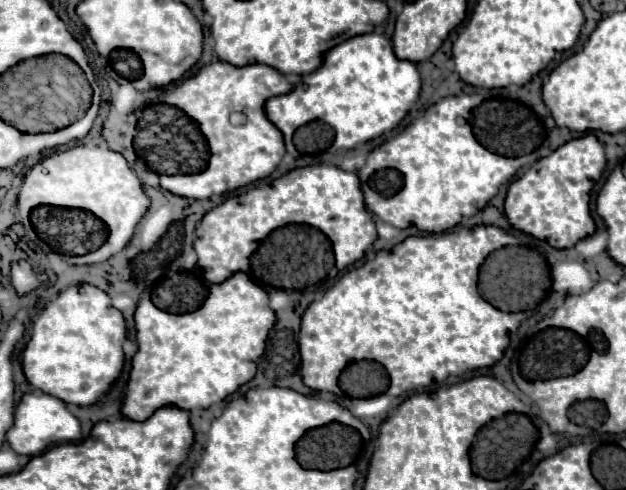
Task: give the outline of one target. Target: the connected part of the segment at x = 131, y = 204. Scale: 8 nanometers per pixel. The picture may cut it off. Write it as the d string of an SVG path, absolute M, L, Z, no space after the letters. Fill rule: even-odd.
M79 144L51 154L25 174L17 198L21 220L29 220L29 212L41 204L79 208L93 212L99 220L105 220L109 228L105 244L97 248L97 252L89 252L89 256L73 256L73 264L97 264L109 260L113 254L123 250L123 246L133 236L137 222L149 208L149 198L145 196L137 174L129 168L127 160L119 152L91 144Z

